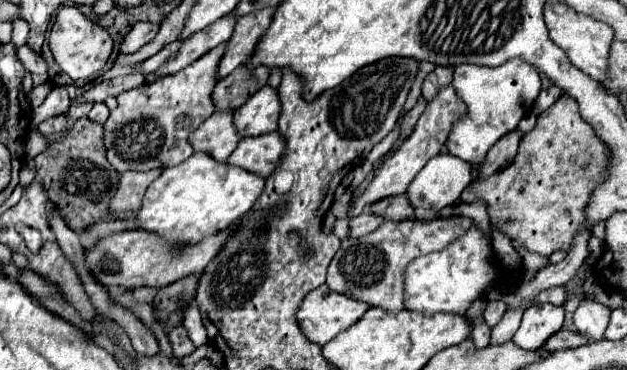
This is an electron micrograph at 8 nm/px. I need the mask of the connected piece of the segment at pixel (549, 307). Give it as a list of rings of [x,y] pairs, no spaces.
[[[533,304],[525,310],[523,322],[513,338],[513,342],[525,350],[539,350],[545,338],[555,334],[565,318],[563,306],[555,304]]]

